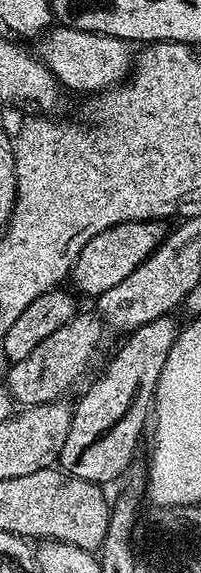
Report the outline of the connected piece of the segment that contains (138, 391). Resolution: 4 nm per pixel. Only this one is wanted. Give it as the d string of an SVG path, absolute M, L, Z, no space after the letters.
M175 316L159 317L127 334L128 342L112 357L104 374L85 391L72 410L72 430L62 443L59 468L78 479L95 481L104 486L108 480L128 468L136 454L136 443L144 423L149 422L154 405L156 384L160 382L170 347L176 342L178 324Z

